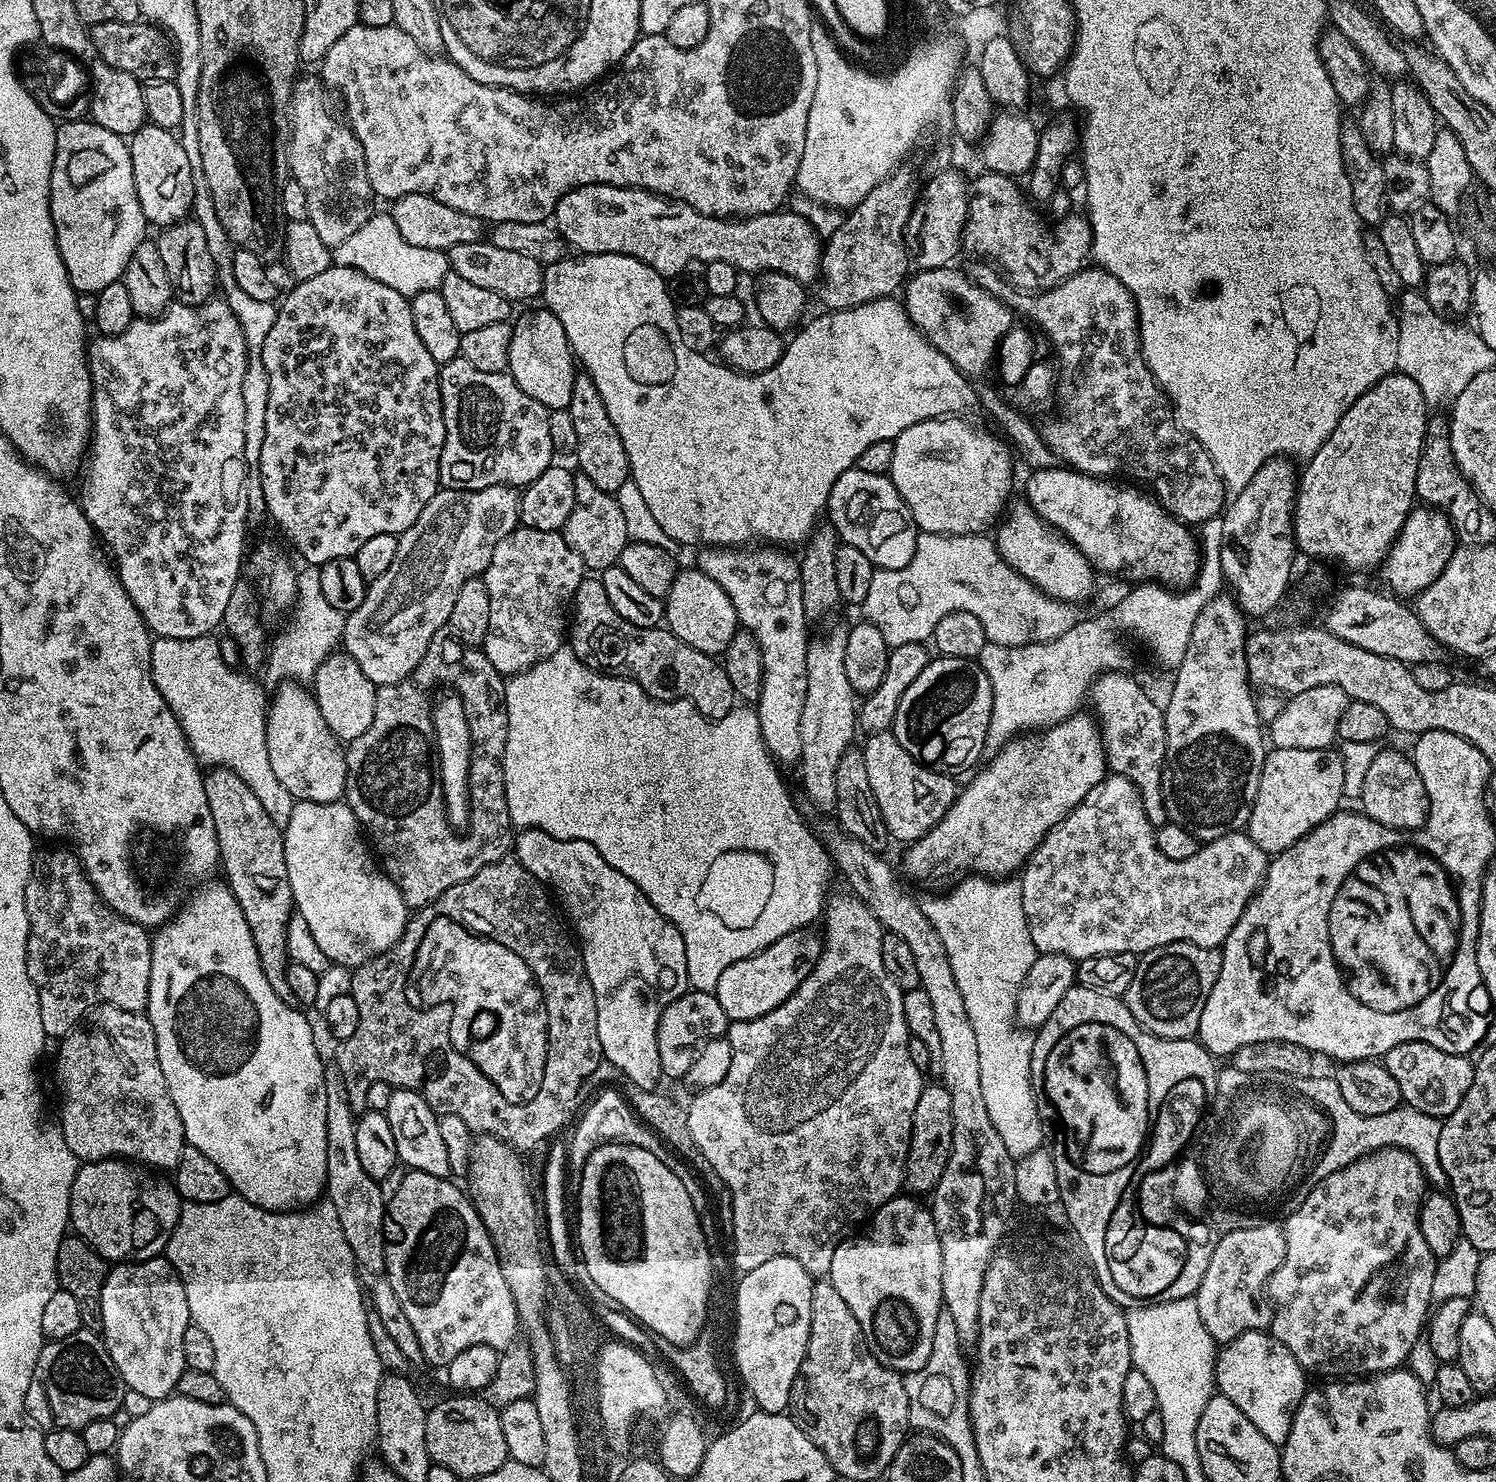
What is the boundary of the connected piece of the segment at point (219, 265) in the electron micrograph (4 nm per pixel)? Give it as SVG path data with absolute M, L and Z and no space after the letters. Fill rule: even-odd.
M204 178L195 180L191 213L192 218L198 221L202 230L205 231L206 246L209 247L209 255L213 259L217 287L222 289L223 299L227 300L230 310L236 315L242 326L249 357L259 358L262 354L262 346L266 342L266 334L270 334L270 326L274 326L276 321L277 305L271 300L258 302L254 298L250 298L250 294L242 294L242 290L238 290L234 277L234 254L237 248L229 235L226 234L225 227L222 226L222 222L218 218L217 210L214 208L213 196L210 194Z

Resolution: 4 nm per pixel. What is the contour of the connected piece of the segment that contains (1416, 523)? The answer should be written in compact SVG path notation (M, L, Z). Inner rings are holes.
M1427 506L1413 507L1382 565L1384 580L1389 584L1387 587L1400 598L1419 596L1430 582L1434 582L1434 578L1438 578L1438 574L1442 574L1448 559L1457 550L1456 532L1443 512Z

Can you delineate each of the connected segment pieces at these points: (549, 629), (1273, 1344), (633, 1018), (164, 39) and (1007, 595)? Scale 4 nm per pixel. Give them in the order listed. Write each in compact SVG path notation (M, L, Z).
M517 526L509 536L502 538L502 542L498 542L498 546L494 546L488 568L482 574L484 585L490 594L490 626L486 630L482 651L486 658L490 658L494 670L501 674L525 672L562 647L570 624L572 599L585 578L586 569L582 558L578 558L578 554L570 550L560 532Z
M1267 1331L1242 1334L1223 1345L1216 1354L1216 1386L1219 1395L1230 1398L1230 1402L1234 1402L1234 1406L1238 1406L1238 1410L1242 1410L1242 1414L1246 1414L1246 1418L1250 1418L1250 1422L1254 1422L1254 1426L1258 1426L1258 1430L1262 1430L1262 1434L1266 1434L1266 1438L1270 1438L1270 1442L1277 1446L1282 1446L1290 1434L1292 1419L1306 1391L1304 1379L1306 1373L1298 1358L1294 1358L1294 1354Z
M525 829L515 833L514 856L522 866L526 866L526 870L530 870L530 874L534 874L534 878L538 878L547 885L551 895L557 901L560 899L564 903L565 914L576 923L577 933L575 932L575 935L578 937L580 956L584 959L584 969L590 978L590 986L594 990L594 998L596 999L596 1009L598 1010L598 1042L602 1042L602 1050L604 1051L603 1059L611 1067L619 1070L621 1077L627 1083L634 1086L642 1086L642 1090L659 1089L661 1087L660 1080L662 1081L662 1073L660 1071L660 1059L658 1058L658 1022L662 1018L662 1010L666 1010L666 1006L670 1006L670 1002L677 1000L682 993L689 991L690 988L688 971L686 970L686 946L684 945L684 939L678 930L678 926L674 926L674 922L667 920L653 906L650 898L646 898L646 894L642 894L642 890L638 890L638 886L634 882L630 882L630 878L626 878L626 874L622 874L622 870L614 870L614 866L610 866L610 862L606 862L606 858L602 858L602 854L598 854L598 850L590 842L586 842L585 840L563 840L562 838L554 838L550 834L536 829Z
M102 20L91 25L90 35L95 55L103 63L118 70L126 70L126 74L130 74L135 80L147 82L175 77L176 53L173 42L168 32L154 23Z
M920 532L914 558L910 558L906 566L876 568L862 605L863 619L878 626L889 649L906 646L906 642L931 641L938 622L958 610L974 614L974 618L982 622L988 642L999 646L1050 642L1078 621L1073 605L1045 596L1022 578L1000 557L995 539L984 534L947 536Z

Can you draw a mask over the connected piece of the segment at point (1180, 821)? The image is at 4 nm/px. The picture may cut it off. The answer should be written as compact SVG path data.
M1219 594L1206 602L1191 631L1185 658L1174 671L1176 681L1168 704L1163 705L1166 728L1166 750L1161 794L1169 821L1182 830L1190 830L1201 842L1217 840L1247 829L1254 798L1258 798L1258 778L1266 755L1266 732L1260 729L1260 712L1256 709L1254 689L1248 679L1246 642L1250 635L1249 621L1235 599Z

